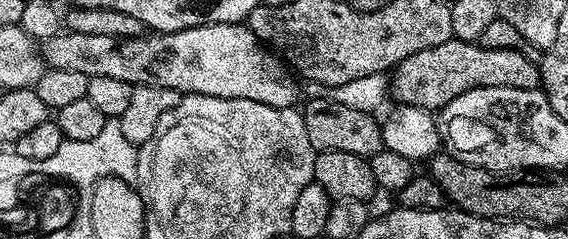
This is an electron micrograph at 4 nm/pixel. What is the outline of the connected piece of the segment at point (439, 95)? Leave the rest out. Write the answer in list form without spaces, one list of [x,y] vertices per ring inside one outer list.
[[[451,39],[443,42],[443,46],[431,46],[431,50],[419,50],[419,54],[411,54],[411,58],[404,60],[391,72],[391,96],[392,99],[397,99],[398,105],[440,110],[447,102],[459,98],[459,94],[467,94],[467,90],[476,88],[540,89],[541,70],[538,61],[523,58],[523,54],[515,50],[491,50],[484,48],[479,42]]]

